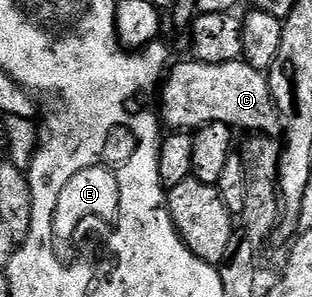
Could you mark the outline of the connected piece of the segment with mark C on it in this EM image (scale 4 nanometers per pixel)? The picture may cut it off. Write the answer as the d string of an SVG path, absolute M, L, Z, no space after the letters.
M188 58L185 64L180 64L167 73L166 83L163 85L164 97L161 98L160 104L164 107L162 111L162 120L165 125L169 124L172 130L195 130L213 124L222 122L233 130L245 128L248 134L272 134L275 128L282 124L280 111L276 109L274 98L270 94L268 77L265 73L254 70L243 59L225 64L203 64L201 60Z

